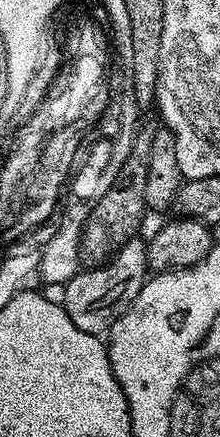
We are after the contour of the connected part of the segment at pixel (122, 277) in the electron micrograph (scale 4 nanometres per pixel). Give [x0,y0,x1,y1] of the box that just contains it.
[62,239,150,336]

